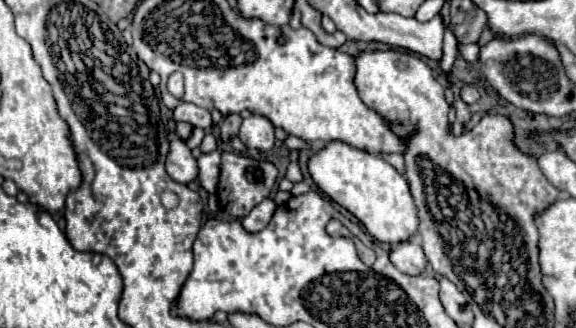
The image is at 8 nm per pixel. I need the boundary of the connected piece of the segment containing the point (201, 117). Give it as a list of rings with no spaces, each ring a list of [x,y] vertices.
[[[180,100],[180,104],[174,108],[174,120],[190,122],[192,126],[198,126],[202,130],[212,126],[212,116],[206,108],[200,108],[196,104],[188,104],[184,100]]]

